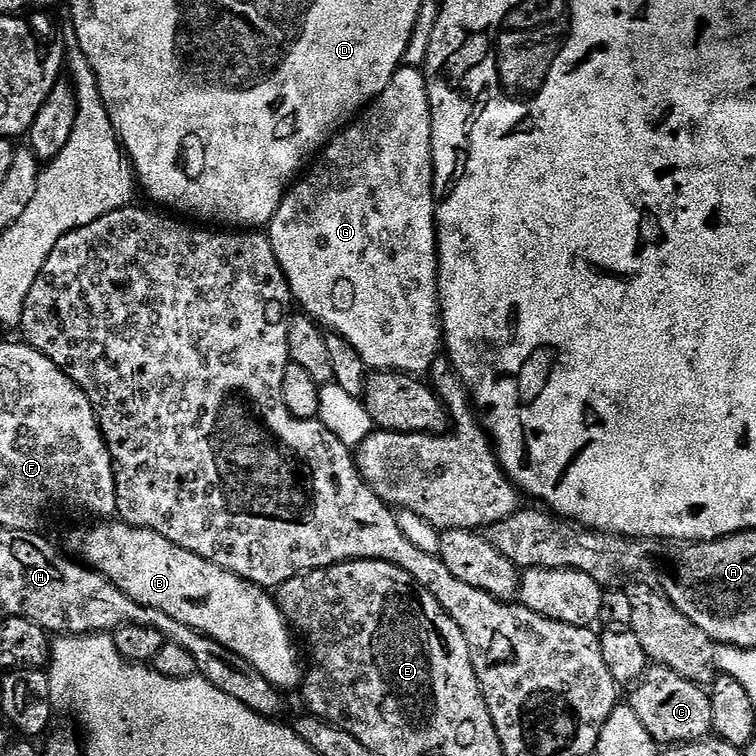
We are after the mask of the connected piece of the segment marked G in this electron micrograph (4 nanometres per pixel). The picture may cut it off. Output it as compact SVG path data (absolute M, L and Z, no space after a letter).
M419 67L397 68L386 90L382 90L382 94L375 96L371 104L367 105L351 123L341 127L324 145L315 160L311 167L284 193L276 213L266 225L268 247L276 257L276 267L280 268L284 275L284 280L292 292L293 301L297 305L300 303L299 311L316 321L321 329L341 336L348 342L362 358L365 369L378 372L427 373L442 352L442 325L440 293L436 286L438 261L436 259L436 205L432 199L432 115L423 71Z

